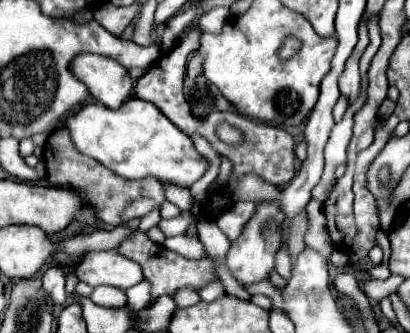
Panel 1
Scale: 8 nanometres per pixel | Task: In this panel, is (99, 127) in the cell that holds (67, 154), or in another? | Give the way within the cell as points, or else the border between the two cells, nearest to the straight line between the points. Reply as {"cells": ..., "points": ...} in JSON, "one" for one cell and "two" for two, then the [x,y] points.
{"cells":"two","points":[[63,125],[69,128],[71,139],[78,152],[99,161],[99,163],[102,163],[114,174],[130,180],[146,179],[149,177],[159,180]]}

